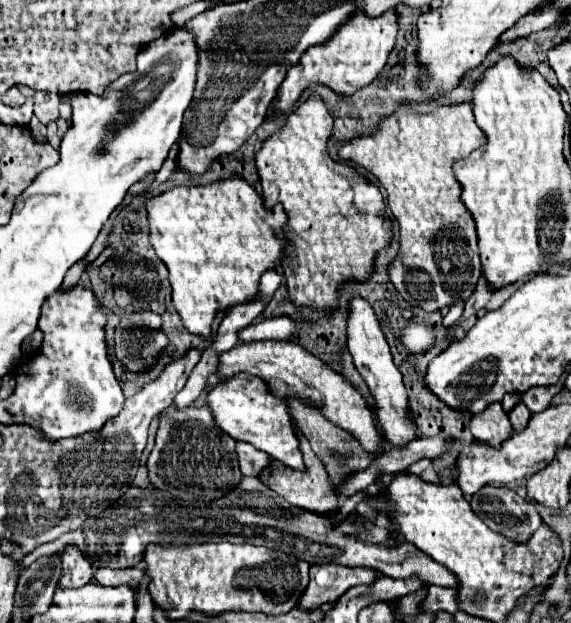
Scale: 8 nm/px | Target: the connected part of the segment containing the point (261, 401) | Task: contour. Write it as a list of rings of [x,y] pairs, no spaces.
[[[237,373],[225,381],[219,381],[207,393],[207,407],[213,413],[215,425],[225,431],[235,441],[245,441],[271,455],[293,469],[303,469],[303,459],[299,451],[299,441],[293,431],[293,421],[287,411],[287,403],[273,397],[267,385],[259,377],[251,377],[247,373]]]

